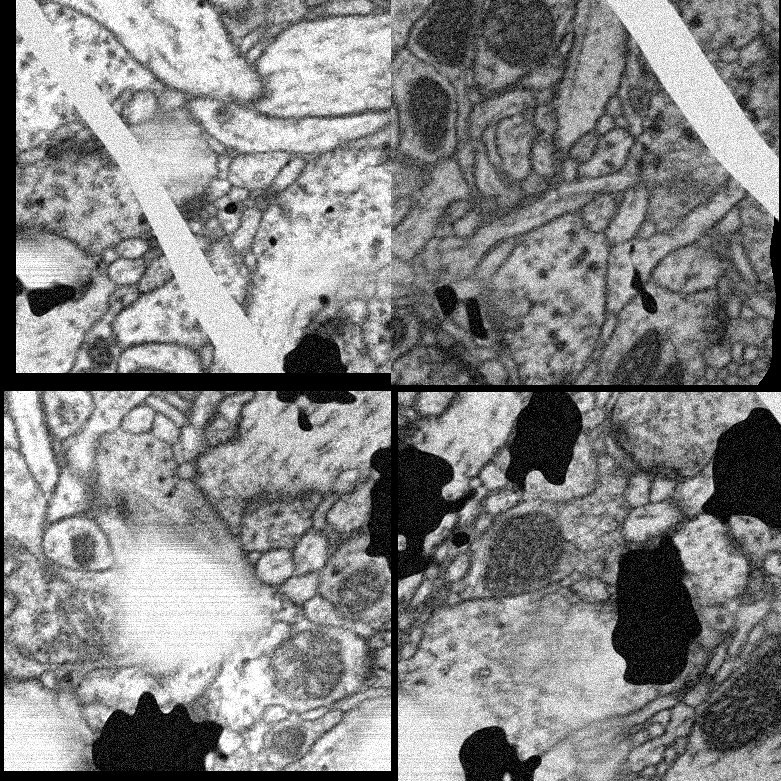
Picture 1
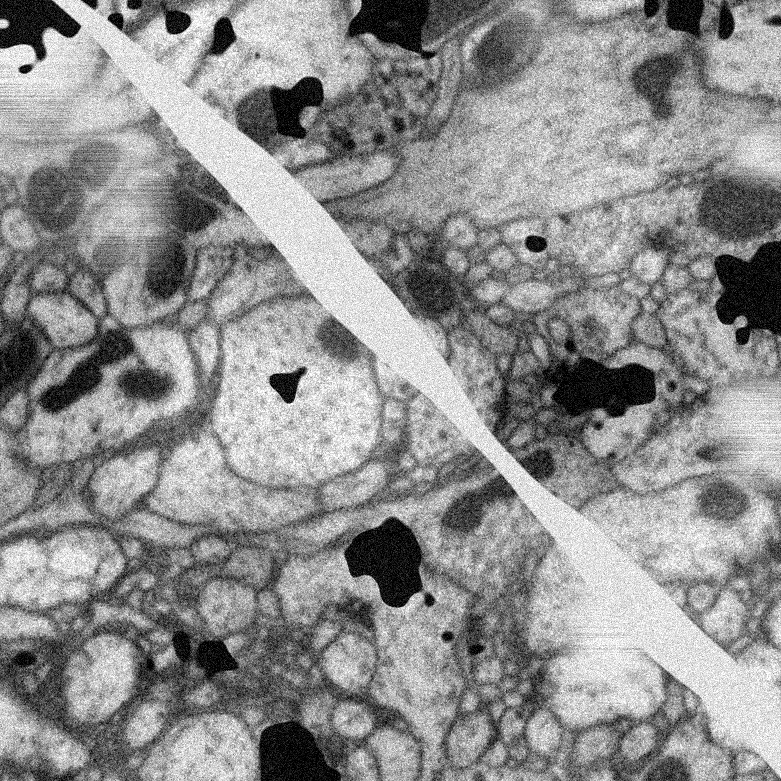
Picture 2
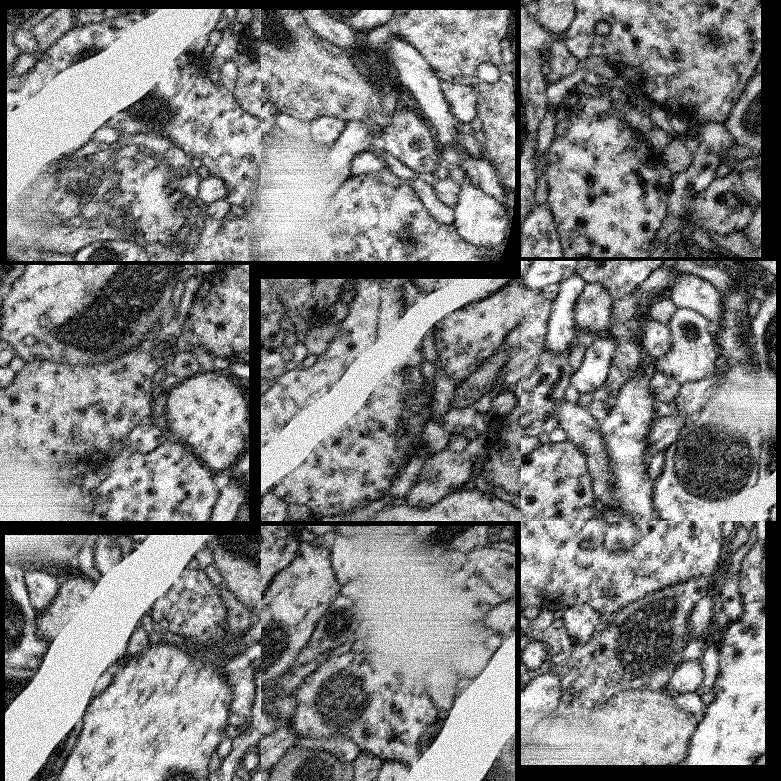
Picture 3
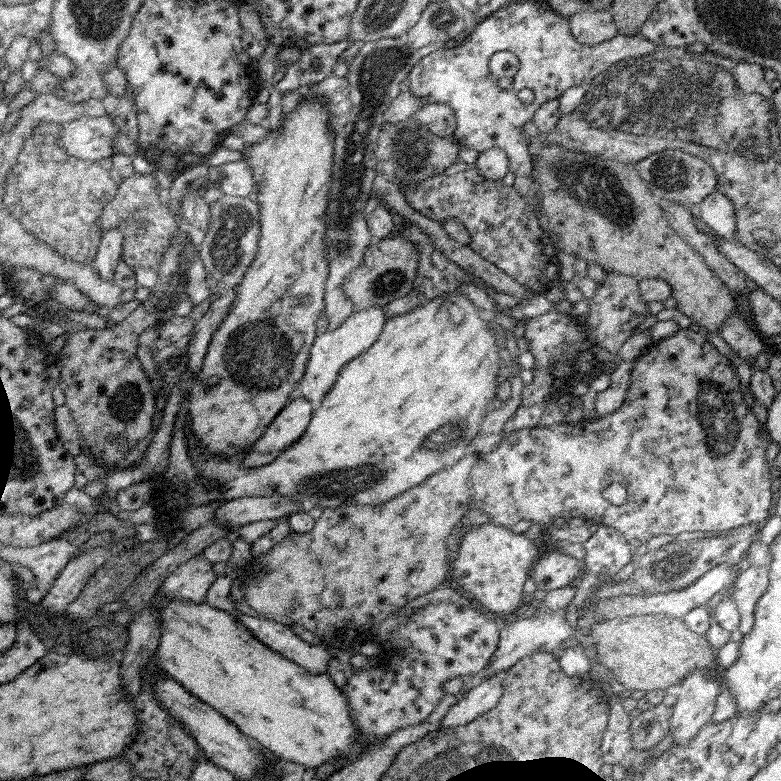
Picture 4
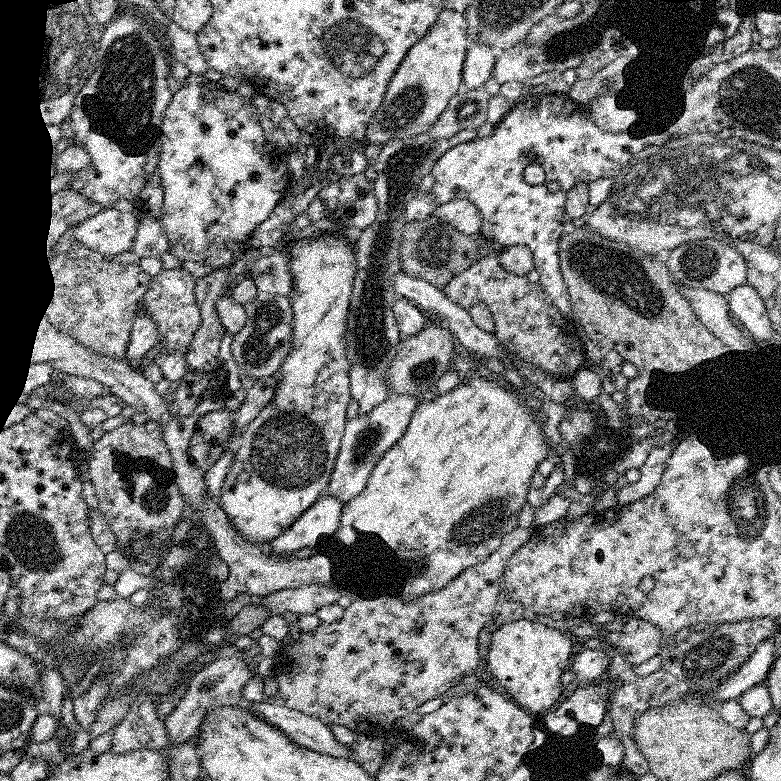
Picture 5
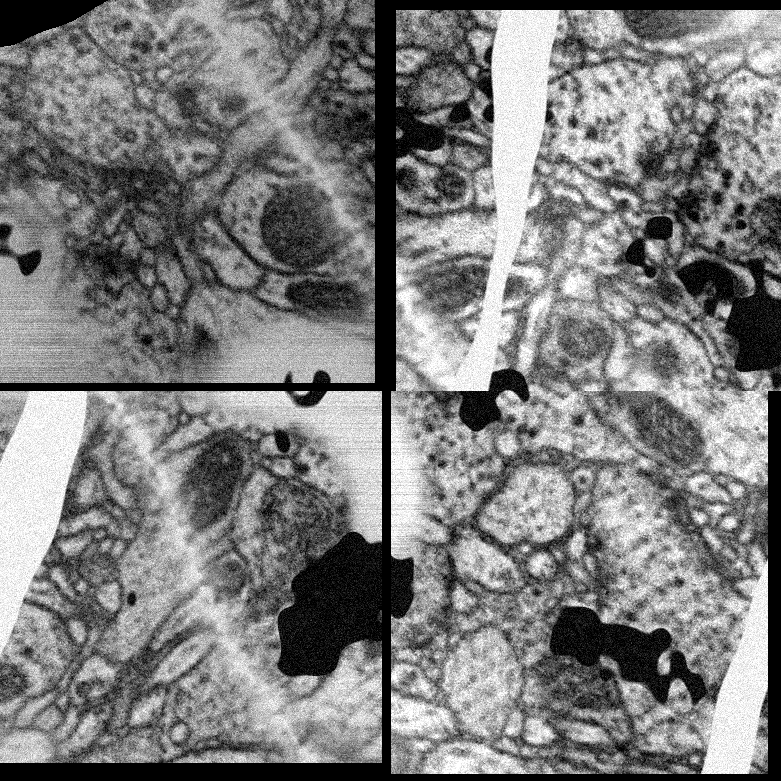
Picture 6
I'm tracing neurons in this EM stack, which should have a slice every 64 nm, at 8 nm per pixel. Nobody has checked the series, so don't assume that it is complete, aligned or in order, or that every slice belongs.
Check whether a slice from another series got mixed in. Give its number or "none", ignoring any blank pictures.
2

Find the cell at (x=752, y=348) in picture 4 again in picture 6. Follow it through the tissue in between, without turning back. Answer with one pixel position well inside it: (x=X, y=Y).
(x=94, y=677)

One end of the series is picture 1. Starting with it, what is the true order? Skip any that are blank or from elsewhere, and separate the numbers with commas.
1, 3, 6, 5, 4

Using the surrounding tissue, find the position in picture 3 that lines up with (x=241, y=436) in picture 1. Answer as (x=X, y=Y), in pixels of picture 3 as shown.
(x=231, y=669)

